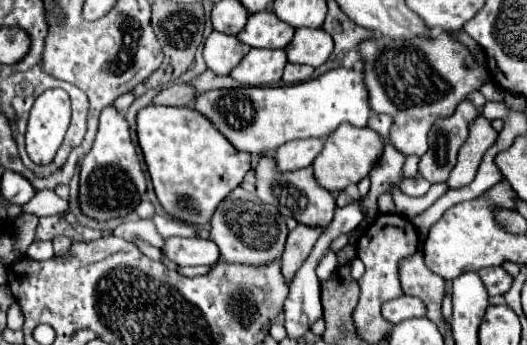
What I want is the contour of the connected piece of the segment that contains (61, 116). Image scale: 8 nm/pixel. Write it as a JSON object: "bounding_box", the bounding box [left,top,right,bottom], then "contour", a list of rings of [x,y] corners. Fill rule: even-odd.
{"bounding_box":[26,89,70,165],"contour":[[[48,89],[36,99],[26,129],[26,149],[36,165],[54,159],[68,123],[70,97],[64,89]]]}

